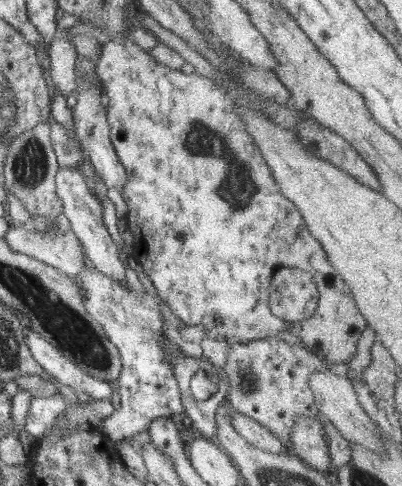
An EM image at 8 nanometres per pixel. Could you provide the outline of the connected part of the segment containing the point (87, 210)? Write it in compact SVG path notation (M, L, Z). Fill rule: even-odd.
M75 166L60 167L56 173L55 183L57 195L63 200L63 213L69 219L71 229L84 247L88 261L93 264L96 271L109 277L115 284L127 288L129 286L126 277L127 269L119 259L118 247L112 241L111 235L103 224L101 203L89 193L83 173Z

